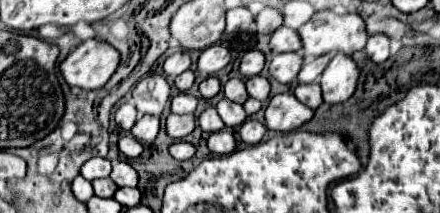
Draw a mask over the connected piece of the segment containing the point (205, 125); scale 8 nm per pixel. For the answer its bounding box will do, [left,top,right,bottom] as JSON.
[197,108,225,134]

